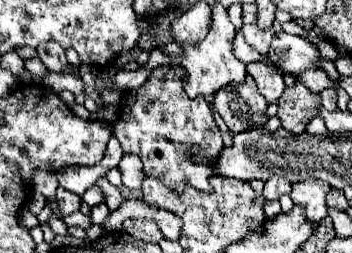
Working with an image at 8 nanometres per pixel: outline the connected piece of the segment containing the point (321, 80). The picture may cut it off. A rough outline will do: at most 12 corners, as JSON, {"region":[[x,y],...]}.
{"region":[[308,71],[296,75],[312,91],[332,87],[326,73]]}

